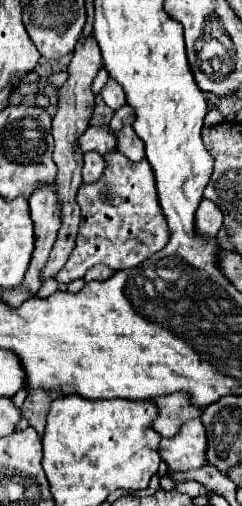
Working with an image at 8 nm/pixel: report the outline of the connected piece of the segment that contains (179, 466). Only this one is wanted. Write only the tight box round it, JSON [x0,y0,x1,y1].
[160,420,206,470]

